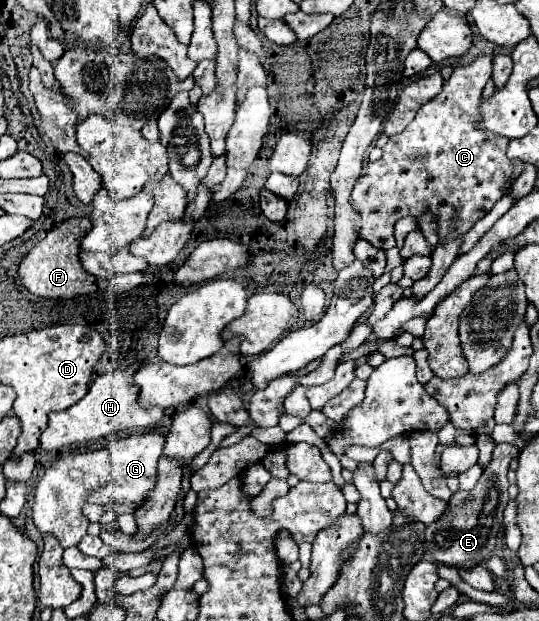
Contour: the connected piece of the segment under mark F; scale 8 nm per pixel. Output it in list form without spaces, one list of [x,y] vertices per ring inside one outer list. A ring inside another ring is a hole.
[[[82,216],[82,218],[70,218],[52,228],[44,240],[40,240],[28,254],[22,256],[20,260],[20,280],[22,284],[36,296],[44,298],[74,298],[80,294],[90,294],[100,288],[108,288],[108,282],[88,274],[80,260],[78,260],[78,242],[82,234],[92,226],[92,220]]]

